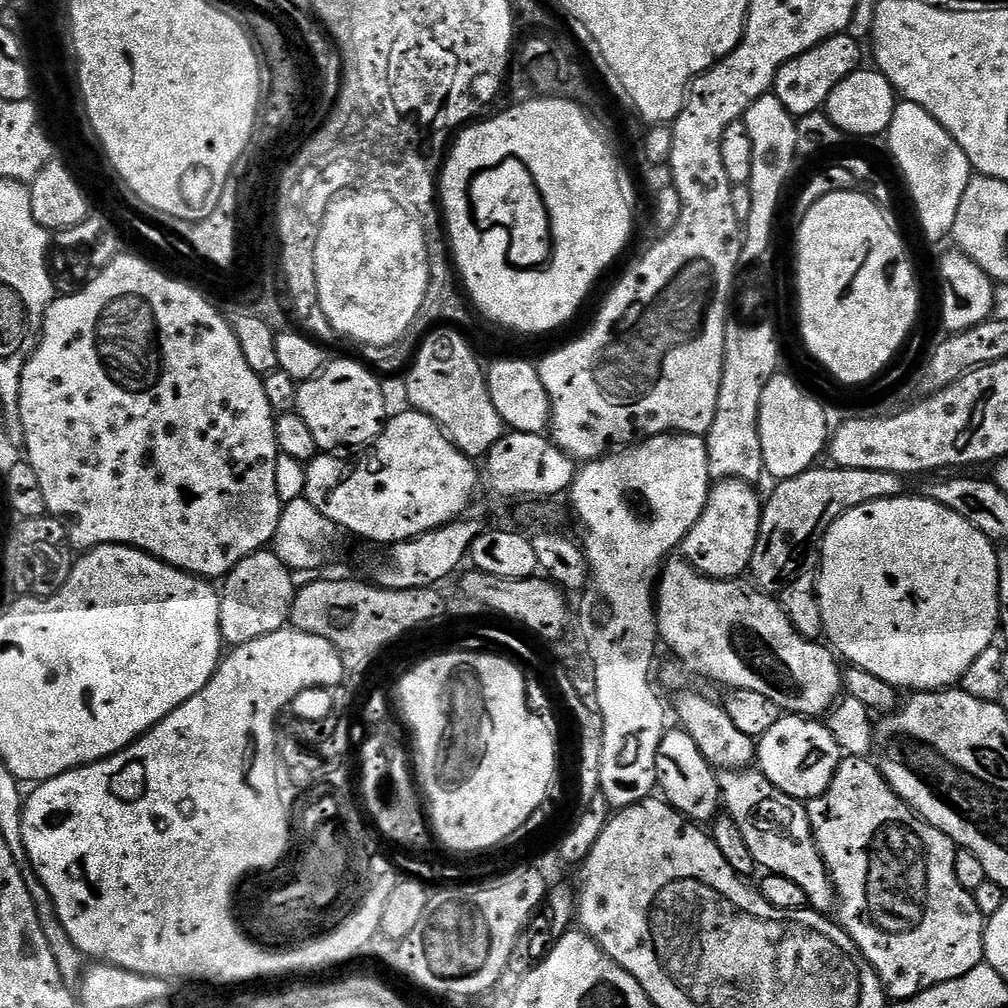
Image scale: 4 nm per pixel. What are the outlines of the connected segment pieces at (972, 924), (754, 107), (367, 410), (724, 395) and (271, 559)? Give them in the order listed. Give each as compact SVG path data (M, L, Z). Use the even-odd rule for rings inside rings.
M845 755L840 761L830 786L820 796L815 796L812 800L807 801L806 807L808 821L812 827L812 838L816 843L817 851L820 852L820 858L828 871L828 876L832 880L836 903L834 912L838 917L838 923L848 937L854 941L864 961L876 973L880 986L884 989L884 995L889 1001L909 1000L922 990L930 990L930 986L950 982L950 978L962 978L962 974L970 974L970 970L974 970L974 966L985 963L984 925L986 917L978 910L972 893L967 892L962 886L958 886L958 878L954 874L958 845L949 836L942 834L942 830L930 826L922 817L916 815L905 800L898 798L898 794L888 785L883 774L880 773L880 769L871 759L863 756Z
M775 94L759 96L745 110L743 117L746 130L750 130L750 142L754 142L754 170L752 171L753 205L746 227L742 232L742 251L747 256L756 256L764 248L768 238L774 232L772 223L776 220L776 207L780 204L780 195L784 192L784 183L792 172L792 163L798 160L796 155L797 117L789 114L786 106L778 102Z
M357 360L325 363L323 372L298 387L295 411L300 413L302 422L310 426L321 453L332 454L340 450L336 448L363 449L371 445L389 419L390 411L384 401L384 388L376 381L377 373L367 363Z
M729 326L726 330L724 373L722 374L722 386L718 394L718 410L714 414L714 422L710 426L710 430L706 434L708 475L713 481L745 480L747 484L755 485L757 483L756 479L765 475L758 418L760 417L762 390L766 390L770 378L777 375L779 369L776 367L780 364L780 348L782 349L782 344L775 330L756 328L756 332L744 332L742 326Z
M271 550L252 552L234 570L223 577L224 588L219 589L220 594L220 638L225 645L235 646L254 642L254 638L262 638L266 634L274 634L278 629L289 623L292 614L292 603L298 591L298 584L295 584L294 573L278 558Z

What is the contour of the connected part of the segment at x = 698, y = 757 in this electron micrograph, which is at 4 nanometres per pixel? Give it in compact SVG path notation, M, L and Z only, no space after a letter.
M679 726L669 727L660 743L660 753L656 759L656 782L663 799L675 808L685 820L701 826L714 821L722 808L720 782L717 769L709 764L708 759L698 750L694 738L686 734Z

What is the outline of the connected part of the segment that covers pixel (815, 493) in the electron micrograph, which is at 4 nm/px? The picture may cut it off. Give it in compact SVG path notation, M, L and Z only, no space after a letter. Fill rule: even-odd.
M827 466L807 468L789 480L779 481L776 489L763 501L760 514L760 533L754 546L751 583L759 591L769 594L779 593L789 580L805 571L803 556L808 547L819 545L828 532L828 527L851 508L862 506L875 500L889 500L895 496L905 495L905 477L886 470L850 470Z

